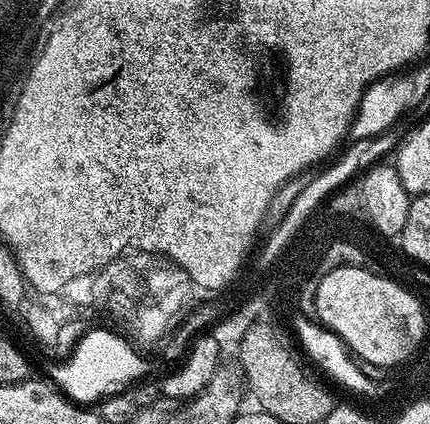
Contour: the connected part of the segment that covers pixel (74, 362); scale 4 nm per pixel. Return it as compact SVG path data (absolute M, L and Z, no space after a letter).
M100 327L87 330L77 342L76 353L71 354L64 360L55 362L55 366L48 373L51 382L59 387L65 396L71 399L72 402L81 405L92 405L107 396L125 392L134 382L141 380L146 369L141 352L138 352L123 334L106 327L98 328Z

